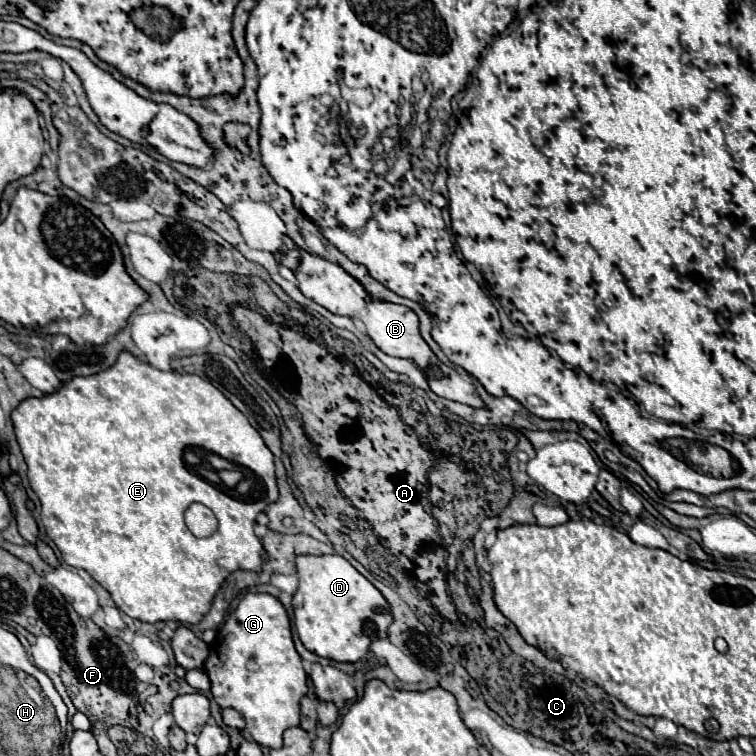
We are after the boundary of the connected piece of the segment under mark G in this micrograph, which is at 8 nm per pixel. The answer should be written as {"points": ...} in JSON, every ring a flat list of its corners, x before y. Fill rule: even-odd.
{"points":[[246,593,238,607,228,615,228,619,218,629,218,637,210,645,210,655,204,663,204,671,210,677,210,691,220,707,232,707,240,711,248,723,246,731,254,737,256,743,276,749,282,747,282,733,288,727,296,727,300,723,300,699,306,695,306,671,300,655,296,653,290,619,284,605,270,593],[248,661,258,665,256,671,248,669]]}

